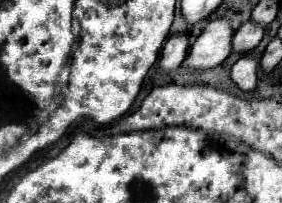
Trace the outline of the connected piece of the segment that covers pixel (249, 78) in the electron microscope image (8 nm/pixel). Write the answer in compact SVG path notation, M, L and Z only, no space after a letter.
M250 53L242 55L234 65L232 65L232 81L242 89L242 91L252 91L256 87L256 73L258 73L258 59Z

